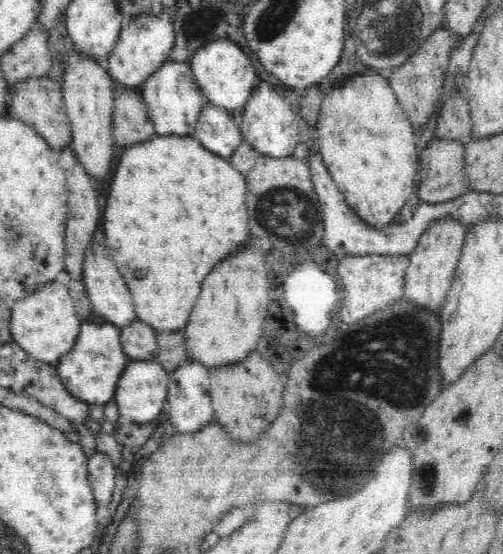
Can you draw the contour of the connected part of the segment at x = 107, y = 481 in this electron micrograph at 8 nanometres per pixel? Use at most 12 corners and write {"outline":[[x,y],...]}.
{"outline":[[96,450],[87,471],[95,504],[108,504],[115,464]]}

